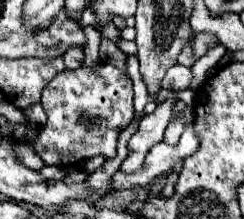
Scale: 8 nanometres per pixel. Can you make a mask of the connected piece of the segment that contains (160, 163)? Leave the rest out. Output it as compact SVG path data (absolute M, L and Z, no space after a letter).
M189 123L181 135L181 141L177 145L167 145L167 143L157 143L149 155L145 157L143 167L135 175L125 175L125 173L115 173L113 175L113 191L119 189L131 189L135 185L149 185L159 177L167 177L175 167L177 161L185 161L193 151L197 151L199 139L193 123Z

